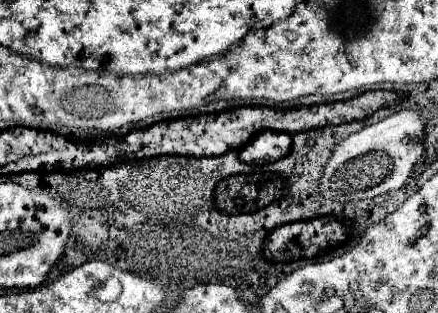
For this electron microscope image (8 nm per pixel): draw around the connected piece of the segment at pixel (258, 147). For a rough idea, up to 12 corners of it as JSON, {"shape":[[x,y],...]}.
{"shape":[[263,131],[239,149],[249,165],[273,163],[291,151],[291,135]]}

